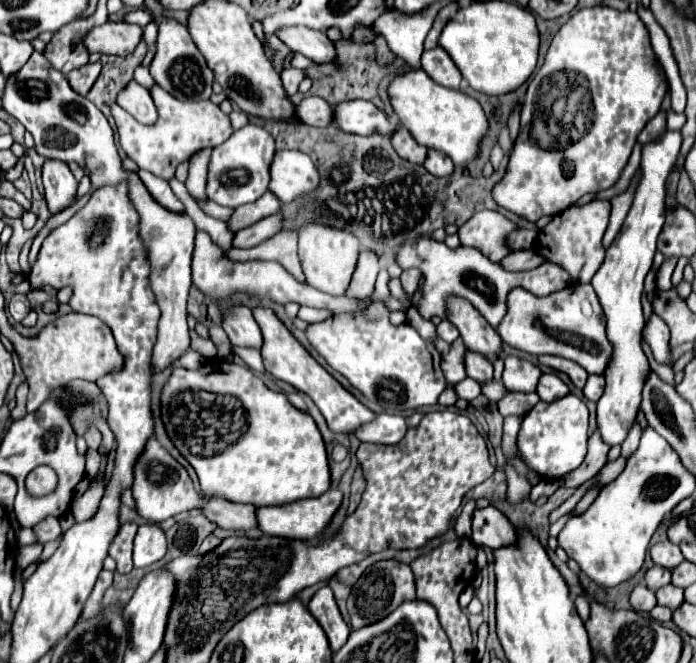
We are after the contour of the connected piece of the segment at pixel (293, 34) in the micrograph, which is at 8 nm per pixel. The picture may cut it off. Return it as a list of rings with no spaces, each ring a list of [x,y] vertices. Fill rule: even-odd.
[[[292,26],[280,28],[278,36],[292,52],[300,52],[316,64],[336,64],[338,60],[338,52],[324,32],[310,30],[306,26]]]

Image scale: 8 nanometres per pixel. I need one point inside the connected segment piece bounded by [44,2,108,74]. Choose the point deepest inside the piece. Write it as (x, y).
(65, 51)

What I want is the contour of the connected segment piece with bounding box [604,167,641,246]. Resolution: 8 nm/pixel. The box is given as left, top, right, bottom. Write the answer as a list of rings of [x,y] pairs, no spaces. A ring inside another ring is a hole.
[[[639,167],[628,190],[622,192],[622,194],[618,194],[618,196],[614,196],[614,198],[610,200],[610,202],[612,202],[612,214],[610,214],[608,230],[606,230],[606,234],[604,234],[604,246],[608,246],[608,244],[614,240],[614,236],[618,234],[618,230],[620,230],[620,226],[622,226],[622,222],[624,222],[628,210],[630,210],[630,204],[632,204],[632,200],[634,200],[634,192],[636,192],[640,175],[641,169]]]

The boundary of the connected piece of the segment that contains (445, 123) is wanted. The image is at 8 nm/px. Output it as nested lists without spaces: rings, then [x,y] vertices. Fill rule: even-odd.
[[[410,70],[398,78],[388,88],[390,104],[400,118],[400,122],[410,130],[414,140],[428,150],[444,152],[452,158],[456,166],[466,168],[480,154],[480,142],[488,134],[488,118],[480,108],[478,100],[460,92],[442,88],[434,84],[424,70]]]

